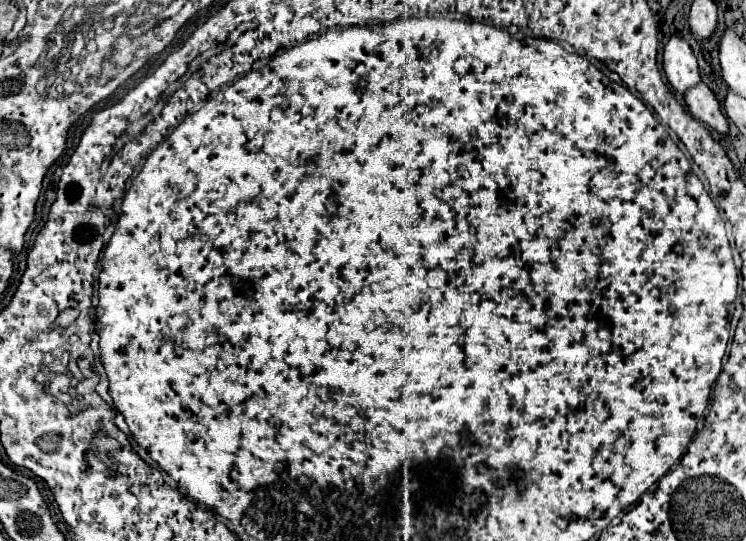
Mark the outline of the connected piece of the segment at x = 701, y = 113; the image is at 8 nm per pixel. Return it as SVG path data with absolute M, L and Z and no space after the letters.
M703 82L695 84L695 88L687 88L687 92L683 96L685 96L689 112L697 120L705 122L707 126L711 126L717 132L727 132L729 130L729 122L723 116L717 98L713 96L713 92Z

